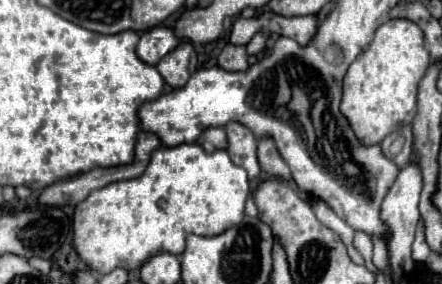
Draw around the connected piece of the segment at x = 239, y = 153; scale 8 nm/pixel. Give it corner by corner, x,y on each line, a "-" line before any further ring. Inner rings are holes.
231,121
225,125
225,133
227,133
227,153
231,153
231,161
235,161
235,165
241,165
243,169
247,169
249,179
259,177
261,169
257,163
257,139
253,135
251,129
247,129
245,125

